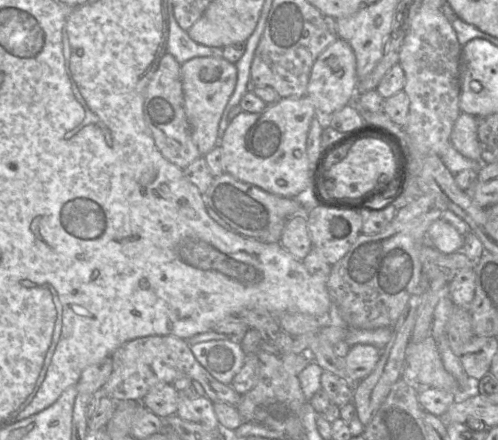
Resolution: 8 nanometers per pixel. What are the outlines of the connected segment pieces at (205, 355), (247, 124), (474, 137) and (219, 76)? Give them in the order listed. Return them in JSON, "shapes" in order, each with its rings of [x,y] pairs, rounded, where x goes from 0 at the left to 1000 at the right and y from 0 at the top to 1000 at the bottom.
{"shapes":[[[[426,773],[382,786],[396,820],[454,875],[464,875],[492,825],[494,807],[474,773]]],[[[618,216],[602,223],[560,223],[548,236],[538,236],[524,257],[484,255],[462,275],[444,320],[450,391],[544,441],[592,450],[618,425],[624,380],[614,332],[624,277],[635,261],[637,248]]],[[[928,255],[912,280],[904,323],[932,357],[966,366],[968,341],[958,295],[958,268]]],[[[390,130],[363,148],[371,252],[384,286],[386,316],[402,355],[412,355],[436,327],[440,280],[476,189],[474,143],[450,132]]]]}

